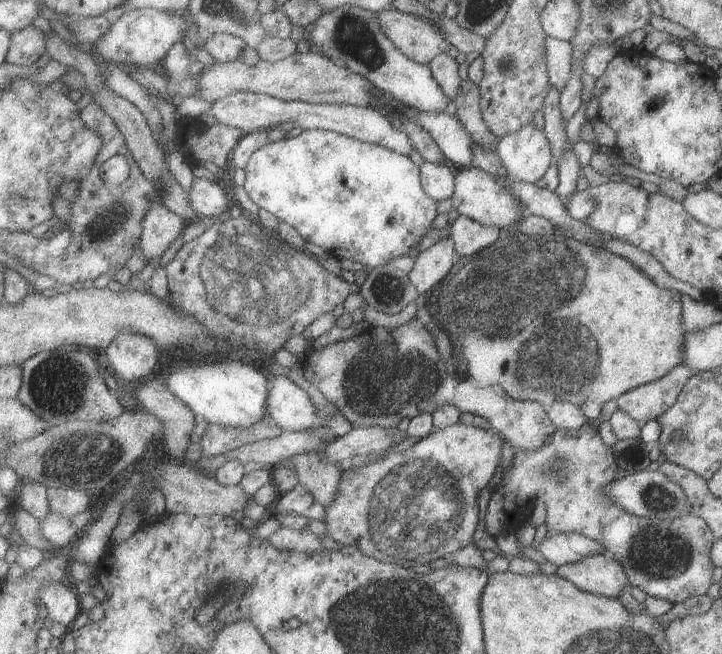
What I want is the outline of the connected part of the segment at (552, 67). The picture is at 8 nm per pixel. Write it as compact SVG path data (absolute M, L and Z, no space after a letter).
M547 36L544 48L546 48L544 56L546 56L549 84L562 94L562 90L570 80L570 72L572 72L571 54L573 46L569 42Z

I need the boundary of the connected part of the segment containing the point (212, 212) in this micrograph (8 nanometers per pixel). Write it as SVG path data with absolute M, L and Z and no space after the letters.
M195 177L190 200L200 216L219 219L224 212L232 208L230 196L224 190L222 183L207 179L206 177Z

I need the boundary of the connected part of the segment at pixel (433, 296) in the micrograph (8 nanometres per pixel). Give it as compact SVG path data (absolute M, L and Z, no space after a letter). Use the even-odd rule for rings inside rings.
M513 234L513 235L502 235L493 245L488 246L484 250L480 250L476 254L473 254L469 257L460 257L456 266L454 266L454 270L452 270L451 274L448 276L448 279L442 280L440 285L437 288L434 288L429 293L424 293L420 295L418 300L418 315L422 322L429 327L430 332L438 338L438 346L440 346L442 350L442 355L446 361L446 364L449 366L449 371L453 375L457 375L462 379L472 379L476 380L480 386L494 386L495 384L501 385L504 390L509 394L510 397L518 400L526 400L526 401L539 401L546 408L553 404L554 400L566 400L568 402L572 402L576 406L581 407L586 400L592 400L595 403L599 403L604 405L612 398L617 398L621 394L628 392L634 388L638 388L638 386L642 384L648 384L648 382L654 382L654 380L658 380L668 372L672 371L672 368L676 368L678 364L682 364L684 362L684 358L682 358L682 348L684 348L684 332L685 327L683 326L683 314L682 314L682 295L680 291L674 289L658 288L657 284L654 284L654 280L650 280L644 272L640 272L630 260L626 260L626 258L622 258L621 256L616 256L616 254L612 254L608 252L608 250L603 247L590 246L590 244L581 243L578 240L574 240L570 237L560 236L560 234L548 234L548 235L534 235L534 236L526 236L525 234ZM536 350L538 350L538 360L542 360L542 364L540 364L540 400L538 400L538 362L536 362Z

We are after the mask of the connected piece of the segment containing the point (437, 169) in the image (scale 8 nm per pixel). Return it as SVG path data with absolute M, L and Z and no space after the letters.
M430 162L421 167L426 192L438 202L453 198L457 190L457 167L446 162Z

